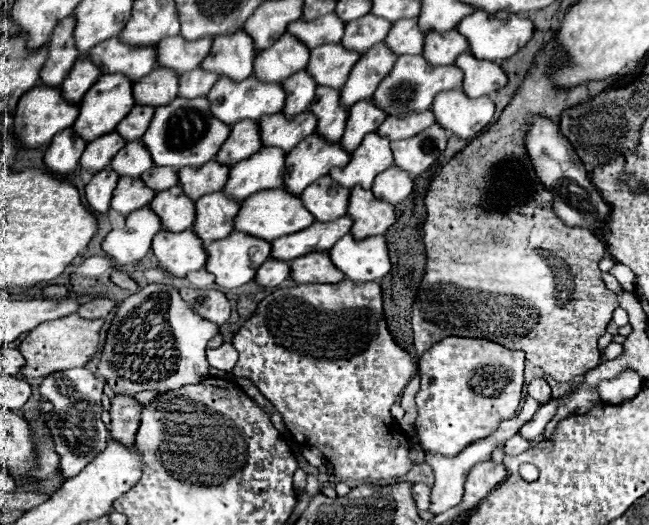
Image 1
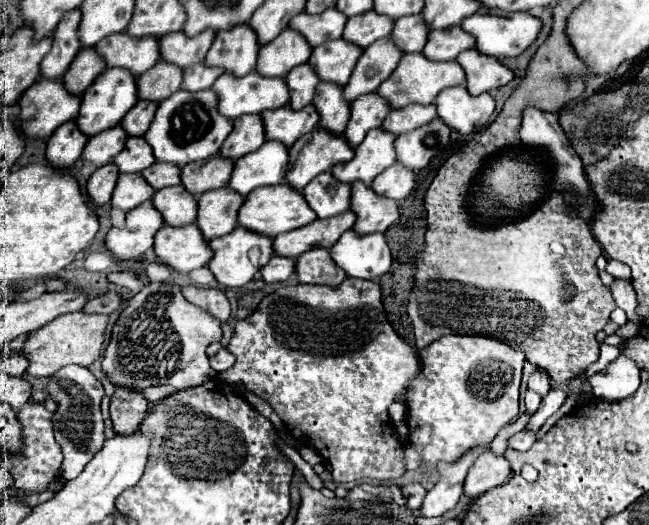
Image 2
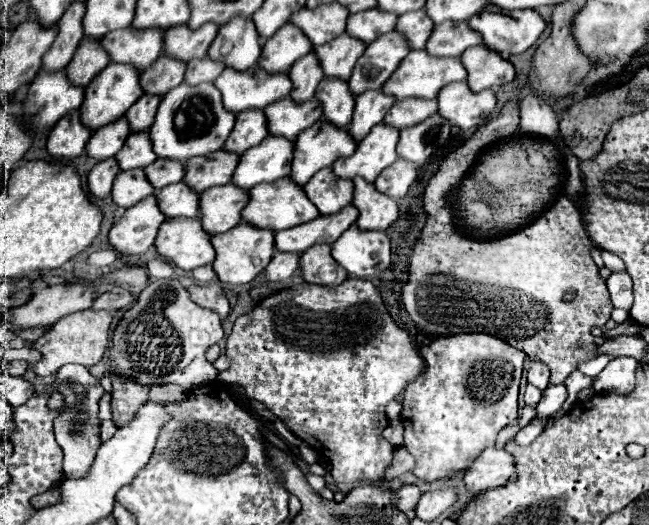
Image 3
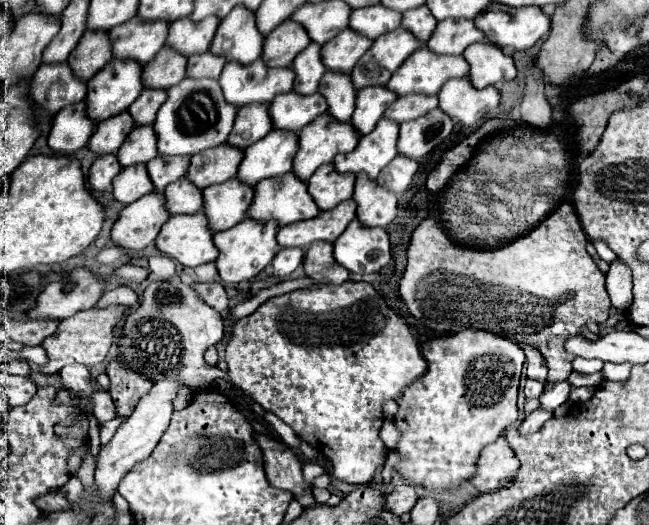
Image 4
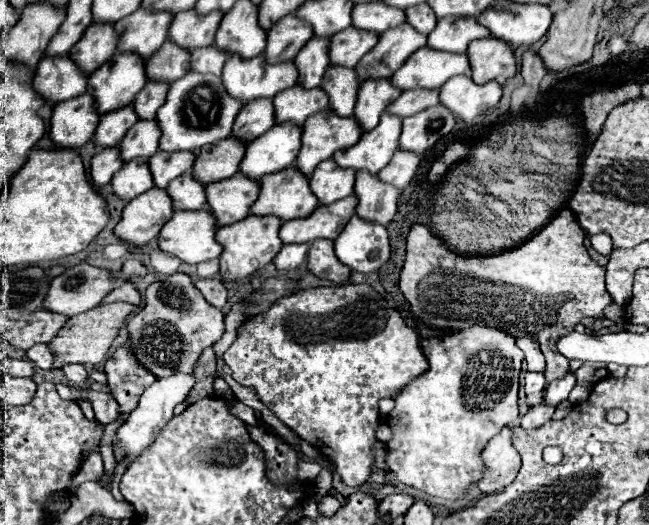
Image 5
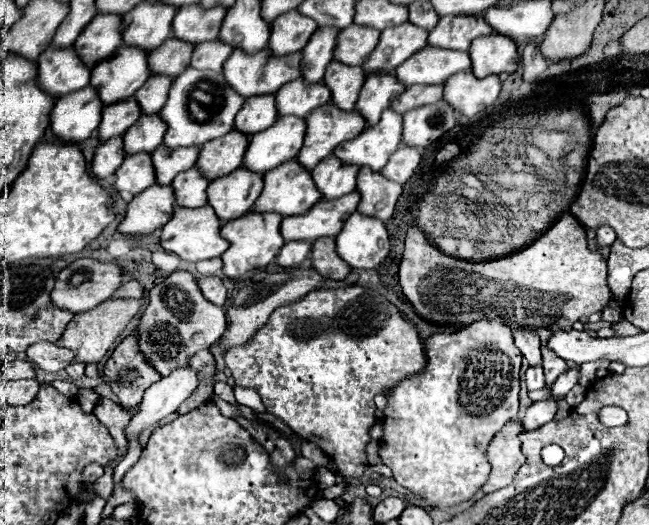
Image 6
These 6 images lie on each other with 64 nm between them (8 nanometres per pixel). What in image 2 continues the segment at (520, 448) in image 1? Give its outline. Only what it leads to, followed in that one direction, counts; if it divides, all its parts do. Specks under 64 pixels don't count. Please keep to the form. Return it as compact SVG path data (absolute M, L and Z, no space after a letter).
M518 432L518 434L514 434L514 436L508 440L508 448L518 450L518 452L526 452L526 450L532 448L534 442L536 442L536 436L532 436L532 434L524 434L524 432Z

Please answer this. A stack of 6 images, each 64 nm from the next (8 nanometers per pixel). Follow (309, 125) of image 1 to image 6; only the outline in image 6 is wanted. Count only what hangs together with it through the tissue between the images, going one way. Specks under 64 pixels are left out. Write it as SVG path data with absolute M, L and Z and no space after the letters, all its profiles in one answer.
M300 78L296 82L288 82L276 92L276 108L278 116L298 116L306 118L312 110L330 102L330 90L320 82L320 86L304 86Z

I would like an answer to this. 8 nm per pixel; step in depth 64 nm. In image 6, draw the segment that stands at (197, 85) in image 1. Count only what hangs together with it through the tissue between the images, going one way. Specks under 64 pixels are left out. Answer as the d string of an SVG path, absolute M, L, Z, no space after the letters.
M220 40L204 42L200 46L194 46L192 68L222 72L222 64L228 60L230 54L232 54L232 46L224 46Z

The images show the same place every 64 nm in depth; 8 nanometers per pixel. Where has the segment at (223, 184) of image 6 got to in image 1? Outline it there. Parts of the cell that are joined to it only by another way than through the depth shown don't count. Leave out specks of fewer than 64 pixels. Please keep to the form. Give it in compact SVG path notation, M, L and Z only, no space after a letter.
M222 192L208 194L208 198L200 198L200 202L196 202L196 220L192 230L204 244L222 240L230 236L238 210L240 206L236 206L236 202L228 202Z

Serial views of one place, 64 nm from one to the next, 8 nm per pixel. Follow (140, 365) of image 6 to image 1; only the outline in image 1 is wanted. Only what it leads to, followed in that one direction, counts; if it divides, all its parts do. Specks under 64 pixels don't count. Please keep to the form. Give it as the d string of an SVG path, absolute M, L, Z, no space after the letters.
M116 394L116 398L112 398L112 406L110 406L110 438L120 442L122 446L132 446L134 444L134 436L136 430L140 426L140 410L144 406L138 404L132 396L124 396L124 394Z

